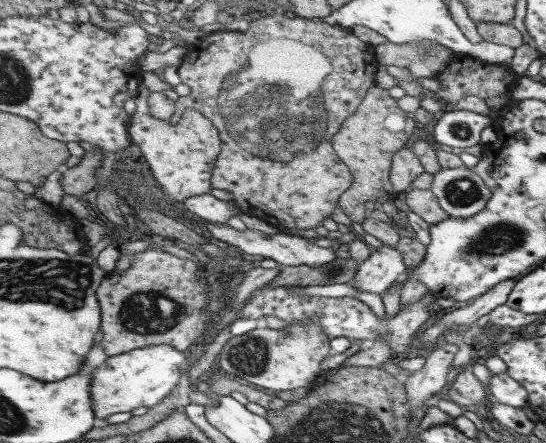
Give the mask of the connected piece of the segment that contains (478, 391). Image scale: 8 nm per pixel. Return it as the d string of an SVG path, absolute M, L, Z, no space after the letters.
M470 365L460 372L450 387L449 399L458 406L482 410L488 400L487 388L473 374Z

